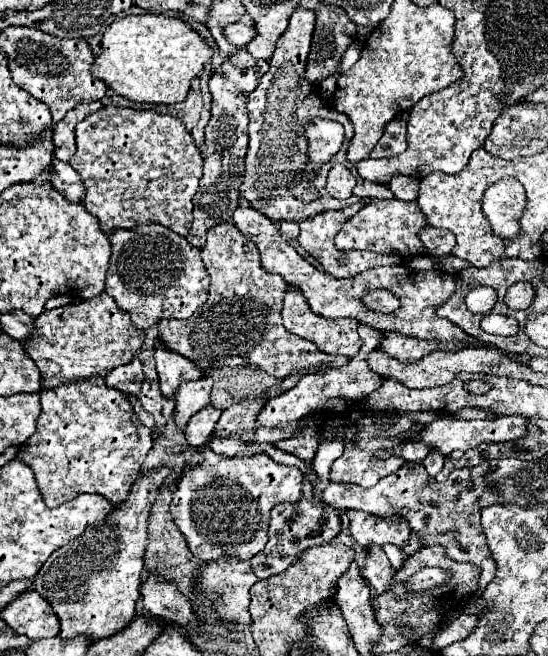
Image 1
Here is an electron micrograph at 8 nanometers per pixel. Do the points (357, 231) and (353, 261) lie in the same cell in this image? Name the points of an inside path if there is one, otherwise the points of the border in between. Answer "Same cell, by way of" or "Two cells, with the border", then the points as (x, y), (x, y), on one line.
Two cells, with the border (364, 205), (356, 212), (354, 217), (349, 217), (349, 220), (343, 223), (342, 229), (336, 234), (335, 245), (343, 251), (361, 250), (382, 254)

